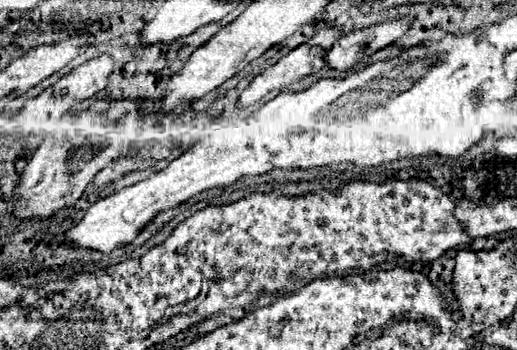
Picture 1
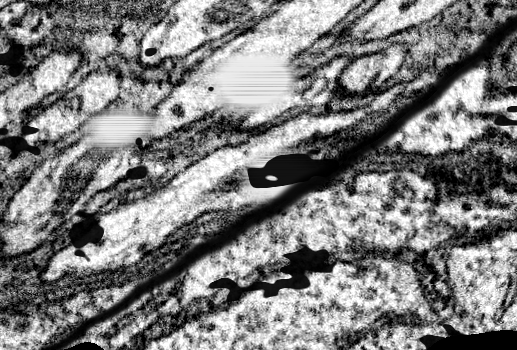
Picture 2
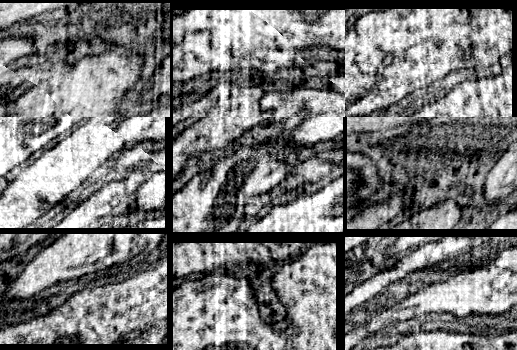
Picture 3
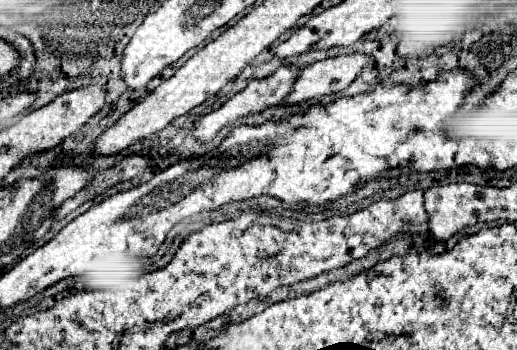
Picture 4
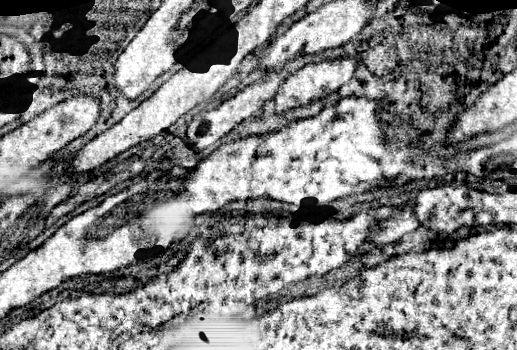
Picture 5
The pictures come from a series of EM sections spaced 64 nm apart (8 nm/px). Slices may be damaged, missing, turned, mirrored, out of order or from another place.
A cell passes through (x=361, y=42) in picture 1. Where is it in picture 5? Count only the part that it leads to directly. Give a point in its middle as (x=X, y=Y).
(x=321, y=80)

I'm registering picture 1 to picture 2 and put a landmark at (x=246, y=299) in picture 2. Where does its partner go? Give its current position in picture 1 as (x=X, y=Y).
(x=267, y=311)

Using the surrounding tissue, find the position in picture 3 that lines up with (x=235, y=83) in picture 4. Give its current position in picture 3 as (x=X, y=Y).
(x=66, y=202)

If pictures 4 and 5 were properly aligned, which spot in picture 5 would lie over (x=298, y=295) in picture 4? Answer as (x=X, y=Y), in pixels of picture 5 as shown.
(x=294, y=295)

